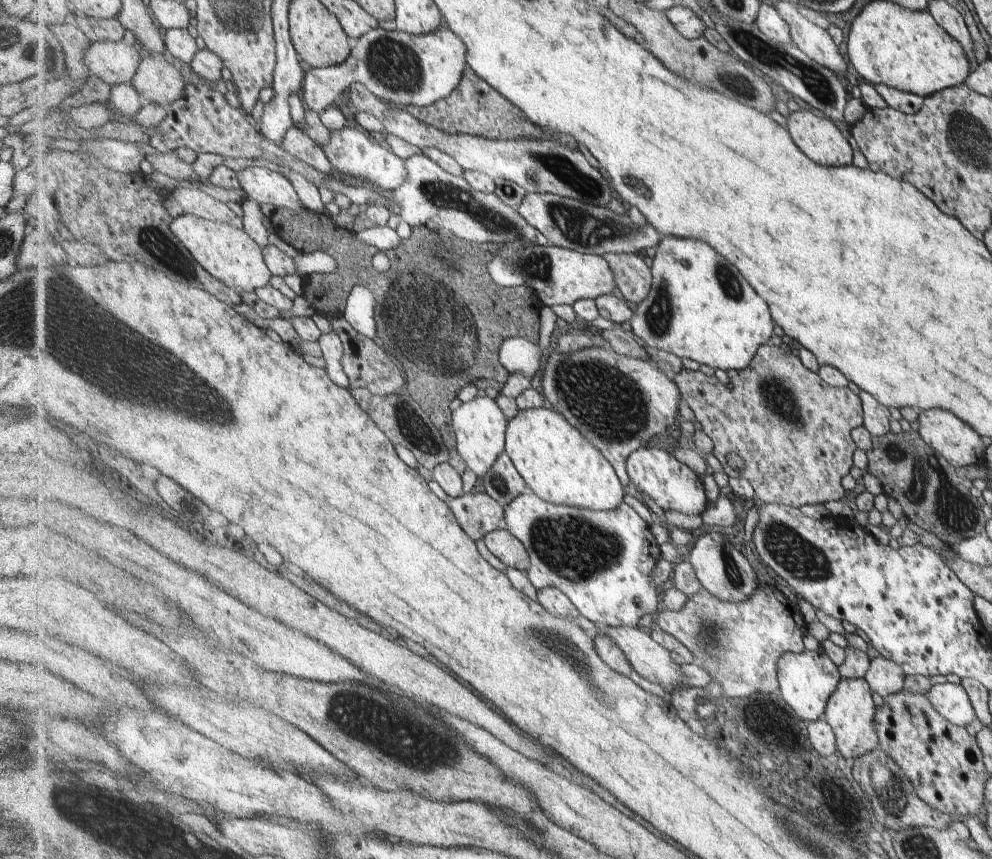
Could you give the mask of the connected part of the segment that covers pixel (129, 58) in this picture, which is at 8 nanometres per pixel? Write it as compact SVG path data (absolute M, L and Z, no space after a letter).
M95 41L85 53L86 68L111 86L131 82L142 67L141 47L138 42L128 45L124 41Z

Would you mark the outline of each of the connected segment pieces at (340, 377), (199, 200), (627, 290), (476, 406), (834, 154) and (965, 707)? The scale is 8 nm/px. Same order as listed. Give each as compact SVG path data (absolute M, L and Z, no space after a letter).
M335 332L323 334L319 340L320 350L325 360L325 368L329 376L339 385L345 388L350 386L347 374L341 364L344 353L344 344L341 337Z
M178 187L170 194L170 197L179 203L185 213L195 214L195 216L215 222L243 227L242 220L229 208L229 204L216 200L207 192L202 192L197 188Z
M606 254L605 260L615 270L619 290L626 300L641 304L651 294L654 281L652 267L649 268L642 254Z
M486 395L464 402L451 413L458 454L477 477L484 477L494 467L497 459L506 452L508 421L505 420L505 414L497 406L495 399Z
M801 109L790 112L786 125L799 148L803 148L803 152L817 164L828 167L853 164L853 148L849 140L829 117Z
M934 684L927 691L931 705L955 726L967 726L975 720L969 698L961 684Z

